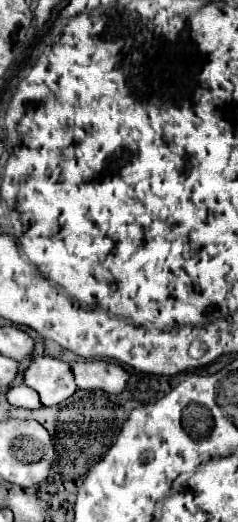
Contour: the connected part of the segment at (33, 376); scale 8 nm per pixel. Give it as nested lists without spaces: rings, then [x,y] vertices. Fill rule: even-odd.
[[[34,355],[30,359],[24,371],[24,383],[40,395],[40,403],[46,407],[62,403],[76,391],[68,363],[46,355]]]

